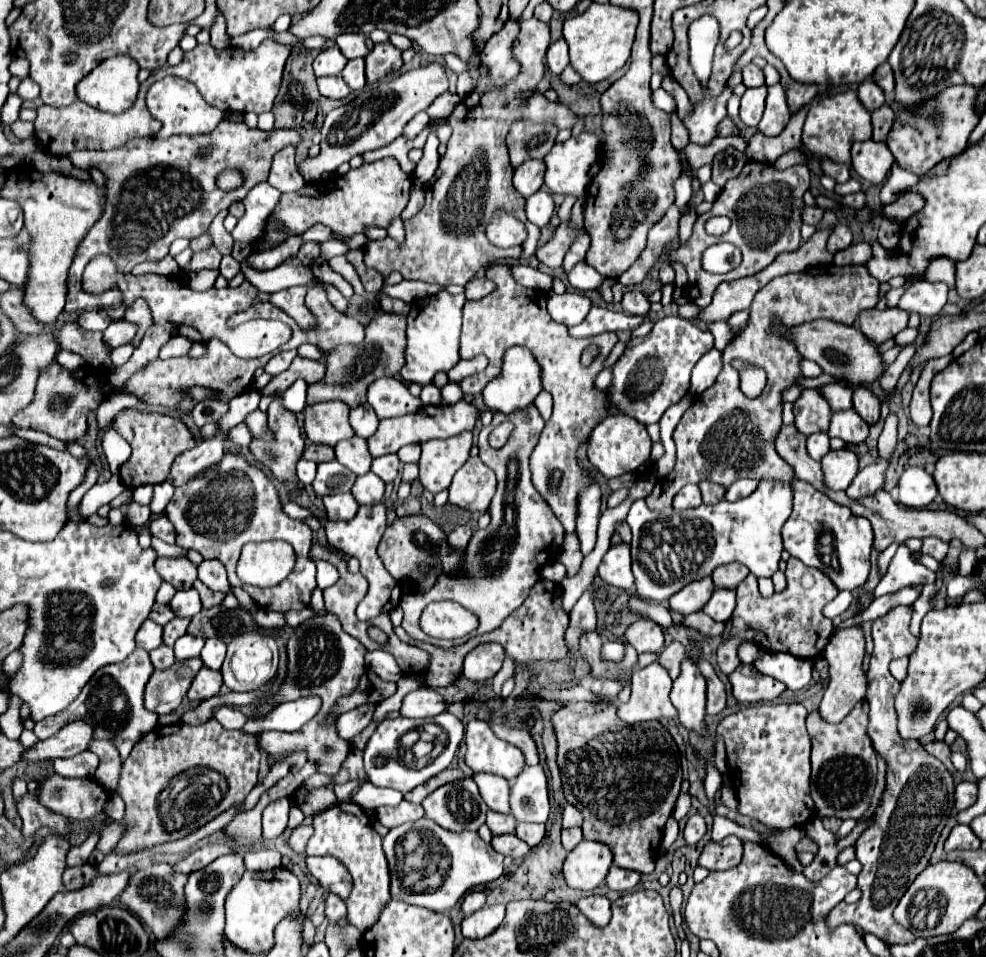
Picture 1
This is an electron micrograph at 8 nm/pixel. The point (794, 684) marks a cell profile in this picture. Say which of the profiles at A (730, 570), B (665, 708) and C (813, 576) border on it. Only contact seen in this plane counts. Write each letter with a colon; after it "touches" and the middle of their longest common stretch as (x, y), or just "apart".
A: apart
B: apart
C: touches (789, 653)

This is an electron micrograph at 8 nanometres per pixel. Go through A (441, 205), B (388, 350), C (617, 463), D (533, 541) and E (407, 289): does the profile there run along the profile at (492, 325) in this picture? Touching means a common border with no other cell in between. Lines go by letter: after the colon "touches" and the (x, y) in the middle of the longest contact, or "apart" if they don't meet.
A: touches (493, 264)
B: apart
C: touches (600, 421)
D: touches (535, 487)
E: apart

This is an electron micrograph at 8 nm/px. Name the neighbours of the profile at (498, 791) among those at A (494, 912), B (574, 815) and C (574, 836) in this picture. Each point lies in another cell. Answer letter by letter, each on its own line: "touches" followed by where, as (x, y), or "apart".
A: apart
B: apart
C: apart

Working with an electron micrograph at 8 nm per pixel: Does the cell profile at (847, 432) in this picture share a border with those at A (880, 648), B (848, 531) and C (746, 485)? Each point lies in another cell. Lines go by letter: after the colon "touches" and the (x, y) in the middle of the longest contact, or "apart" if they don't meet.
A: apart
B: apart
C: apart

